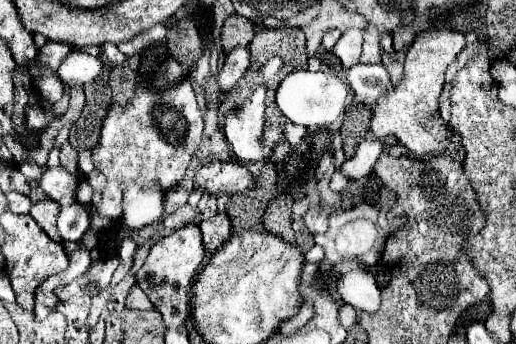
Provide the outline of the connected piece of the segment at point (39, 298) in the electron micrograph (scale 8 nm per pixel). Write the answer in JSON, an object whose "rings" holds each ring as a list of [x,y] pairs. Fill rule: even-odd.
{"rings":[[[51,276],[47,282],[43,282],[41,284],[41,288],[39,288],[39,292],[35,292],[35,316],[37,318],[45,318],[49,312],[41,312],[39,308],[43,308],[43,306],[55,306],[59,300],[57,300],[57,296],[55,296],[55,290],[57,288],[57,282],[55,282],[55,276]]]}

